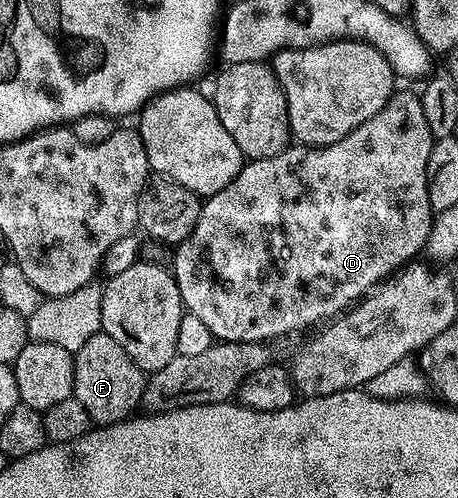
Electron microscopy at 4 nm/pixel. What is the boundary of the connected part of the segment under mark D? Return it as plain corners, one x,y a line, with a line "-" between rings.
396,90
378,110
378,114
362,122
362,126
358,126
338,142
309,148
289,146
270,158
248,160
242,171
234,178
234,182
230,182
230,186
218,190
218,194
207,197
201,203
200,217
194,230
175,249
176,257
173,258
172,264
170,263
170,271
176,278
185,309
196,315
210,329
213,338
225,344
269,342
268,340
274,336
306,328
326,316
337,317
365,294
371,293
381,282
387,281
409,262
415,261
412,259
419,252
425,251
434,219
428,193
428,163
433,143
434,137
430,126
426,126
426,114
422,114
419,95
415,91
412,93

